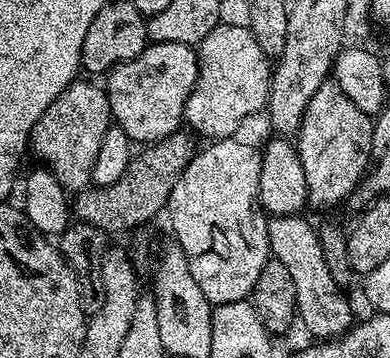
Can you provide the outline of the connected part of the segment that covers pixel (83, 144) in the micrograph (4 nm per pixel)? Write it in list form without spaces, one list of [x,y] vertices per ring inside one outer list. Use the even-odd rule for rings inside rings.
[[[75,81],[66,86],[64,93],[36,121],[28,147],[67,193],[79,193],[91,186],[92,165],[96,163],[100,141],[104,141],[104,133],[108,133],[111,125],[110,102],[105,90],[99,84],[97,87],[94,83]]]

